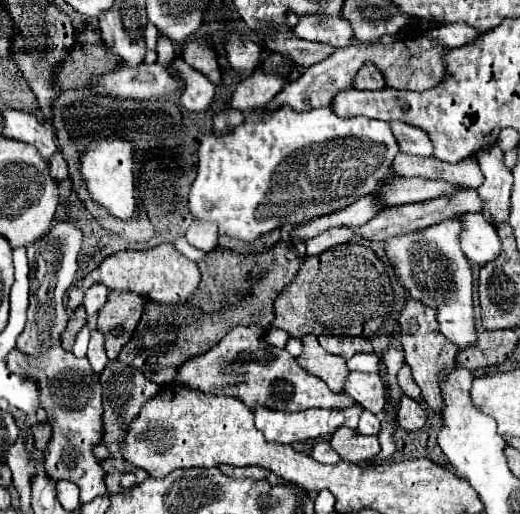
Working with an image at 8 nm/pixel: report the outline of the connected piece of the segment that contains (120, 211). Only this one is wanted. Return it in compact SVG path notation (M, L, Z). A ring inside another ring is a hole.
M104 138L88 146L86 154L80 158L80 174L86 180L90 196L94 202L104 206L112 216L120 220L130 220L136 210L134 200L134 144L122 138Z

